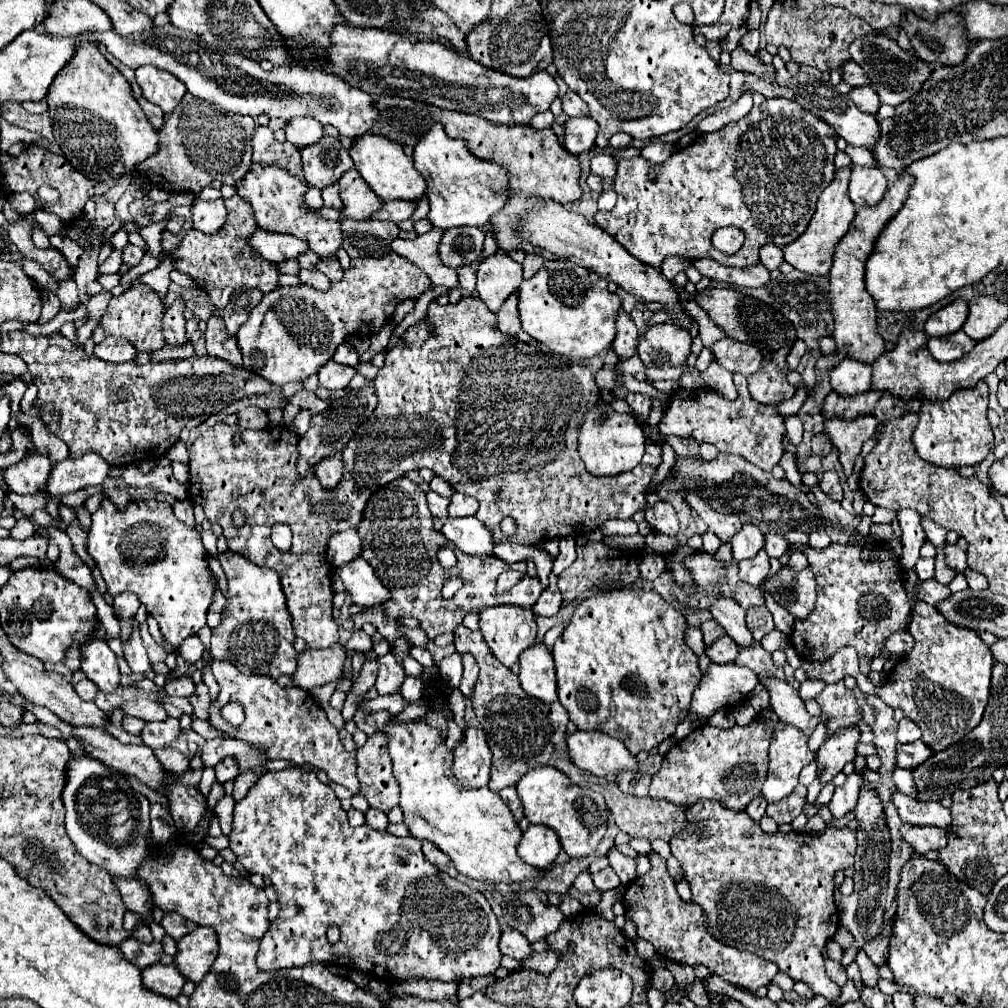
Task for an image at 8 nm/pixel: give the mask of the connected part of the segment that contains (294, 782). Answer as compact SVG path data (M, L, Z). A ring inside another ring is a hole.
M285 768L281 772L267 772L263 774L253 788L247 792L247 796L235 804L233 812L233 830L229 834L229 848L237 854L237 862L241 862L249 874L263 874L269 876L273 882L273 888L277 890L281 912L271 922L269 930L265 932L259 952L257 952L257 966L263 972L277 972L291 966L305 966L309 962L321 962L321 964L333 964L333 960L339 966L347 966L353 970L369 972L375 978L387 980L387 982L401 982L411 978L423 978L423 980L443 980L443 982L461 982L465 978L485 976L493 974L501 966L501 952L499 952L499 940L501 940L501 926L497 922L497 916L493 914L487 898L479 890L467 888L467 884L447 876L445 872L435 870L431 862L425 860L421 852L421 840L409 836L409 838L397 838L389 832L379 832L369 828L369 824L361 824L353 828L347 822L347 812L341 808L339 798L335 792L317 780L315 772L303 772L301 768ZM331 924L337 924L341 928L341 938L337 944L331 944L327 940L327 928Z

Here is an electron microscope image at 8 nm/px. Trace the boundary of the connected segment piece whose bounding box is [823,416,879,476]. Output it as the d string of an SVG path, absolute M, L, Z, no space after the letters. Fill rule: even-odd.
M859 416L859 420L825 420L823 432L827 432L831 442L839 448L839 460L847 476L851 476L855 458L859 456L863 442L875 434L877 424L875 416Z

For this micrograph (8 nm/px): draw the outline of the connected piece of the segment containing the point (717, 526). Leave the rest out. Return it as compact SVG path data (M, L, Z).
M687 494L685 500L697 510L697 514L705 520L705 524L709 526L711 532L715 532L721 542L727 542L733 534L737 534L737 530L741 530L741 520L737 520L737 516L729 516L729 514L721 514L713 508L709 508L709 504L705 504L699 496L695 494Z

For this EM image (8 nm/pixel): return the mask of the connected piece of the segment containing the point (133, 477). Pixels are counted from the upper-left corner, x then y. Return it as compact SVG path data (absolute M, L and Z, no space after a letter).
M161 458L161 460L157 462L155 470L149 472L149 474L141 474L137 468L135 468L135 474L133 474L133 470L129 468L129 470L125 472L125 480L127 480L127 484L131 484L131 486L147 488L147 492L163 492L163 494L175 496L177 500L187 500L187 486L179 484L179 482L173 478L169 458Z

